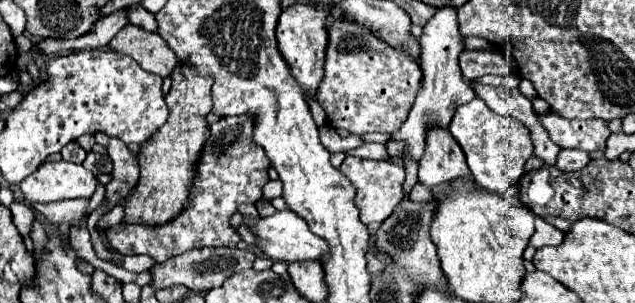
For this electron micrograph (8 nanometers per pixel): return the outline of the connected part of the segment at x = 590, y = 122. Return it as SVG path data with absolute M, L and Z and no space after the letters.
M554 111L544 115L536 113L540 125L548 131L550 139L558 143L560 149L580 149L586 153L602 151L610 135L608 121L604 119L564 119Z

